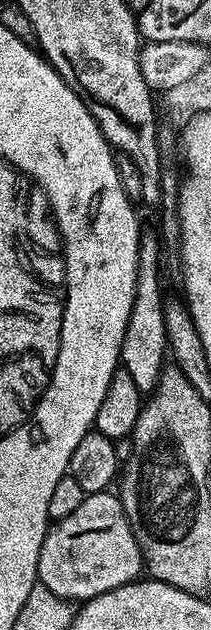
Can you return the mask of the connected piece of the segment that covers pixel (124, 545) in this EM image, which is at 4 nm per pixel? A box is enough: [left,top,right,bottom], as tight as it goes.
[37,490,143,601]

